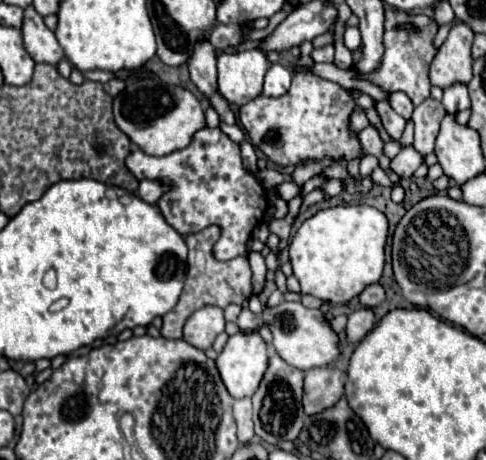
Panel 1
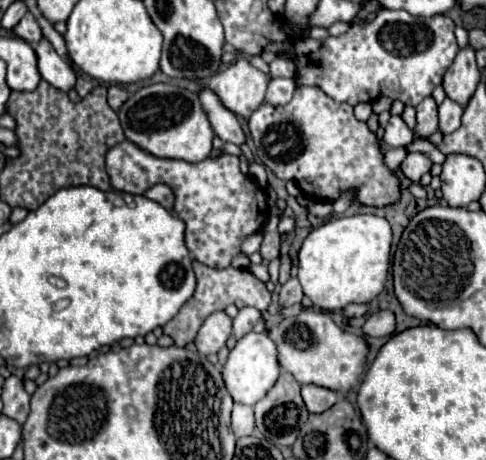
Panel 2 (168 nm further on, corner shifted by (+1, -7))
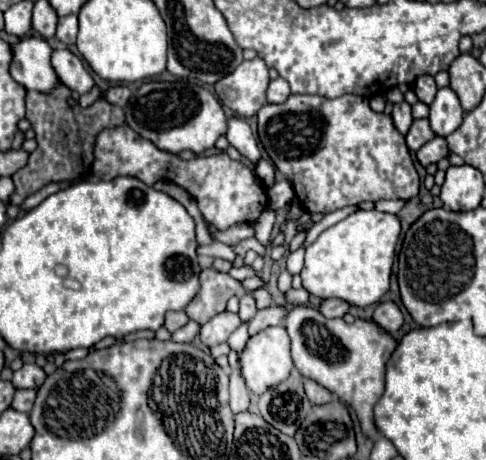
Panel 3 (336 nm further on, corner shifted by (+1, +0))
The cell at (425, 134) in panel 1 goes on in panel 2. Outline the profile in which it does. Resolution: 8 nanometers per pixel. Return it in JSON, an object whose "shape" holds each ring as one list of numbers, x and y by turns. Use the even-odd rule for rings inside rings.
{"shape":[[428,97,428,99,424,99,416,107,416,127,414,127,414,135,418,139,428,139,436,131,438,131,438,111,436,111,434,99]]}

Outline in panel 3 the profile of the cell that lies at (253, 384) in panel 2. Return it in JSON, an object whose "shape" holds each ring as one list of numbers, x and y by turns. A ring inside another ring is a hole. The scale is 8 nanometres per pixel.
{"shape":[[270,326,256,336,252,336,246,344,246,348,240,354,240,368,242,376,246,380,246,386,254,394,264,394,268,388,284,382,290,376,292,370,292,358,290,358,290,338,284,326]]}

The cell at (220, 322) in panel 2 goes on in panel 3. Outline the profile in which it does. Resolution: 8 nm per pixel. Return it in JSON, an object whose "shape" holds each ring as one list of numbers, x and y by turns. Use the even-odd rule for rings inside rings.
{"shape":[[222,312,220,316,214,316,208,324,200,328,200,340,212,348,216,344,222,344,228,340,228,336,242,324,238,314,232,312]]}

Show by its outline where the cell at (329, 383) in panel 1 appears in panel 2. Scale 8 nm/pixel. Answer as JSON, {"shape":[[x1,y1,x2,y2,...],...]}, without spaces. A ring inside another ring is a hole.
{"shape":[[302,385,302,399,310,413,324,413,336,403,338,395,336,391,330,391,318,385]]}

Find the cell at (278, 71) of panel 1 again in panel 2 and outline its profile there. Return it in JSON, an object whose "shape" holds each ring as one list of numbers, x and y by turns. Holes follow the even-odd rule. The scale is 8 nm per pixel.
{"shape":[[284,77,270,79,268,91,266,91,266,103,270,103,270,105,286,105,292,99,294,89,296,89,294,79,284,79]]}

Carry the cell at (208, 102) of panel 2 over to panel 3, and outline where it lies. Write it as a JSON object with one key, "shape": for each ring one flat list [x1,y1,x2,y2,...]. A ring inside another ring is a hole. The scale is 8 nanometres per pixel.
{"shape":[[230,118,228,120,228,134,226,134,226,138,240,152,242,158,250,160,252,164,258,164,258,160,262,158,262,154,258,150,258,144,256,144,256,140,252,136,250,126,244,120]]}

